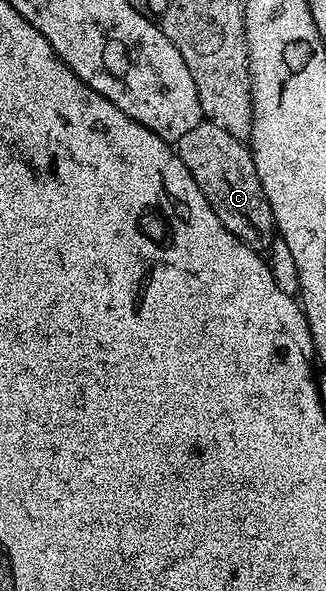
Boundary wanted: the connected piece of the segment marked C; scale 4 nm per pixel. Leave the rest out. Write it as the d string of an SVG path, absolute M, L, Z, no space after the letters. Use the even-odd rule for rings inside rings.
M204 119L197 127L193 127L193 131L181 135L181 139L177 142L177 152L185 167L189 167L189 175L193 175L197 187L201 187L209 207L213 207L217 219L221 219L221 223L229 232L237 235L237 239L241 239L249 248L256 251L266 250L271 242L276 240L277 230L273 211L269 207L269 199L265 199L261 179L257 179L257 167L251 158L250 148L244 142L233 139L229 131L221 131L221 127Z

